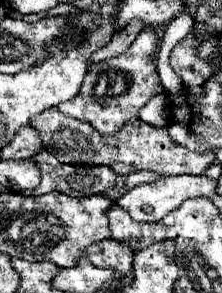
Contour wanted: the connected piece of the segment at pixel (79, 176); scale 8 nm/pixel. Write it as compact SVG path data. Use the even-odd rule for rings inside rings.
M42 149L34 161L42 171L42 181L38 189L22 191L22 195L44 195L50 191L60 191L70 197L88 197L106 193L118 183L118 177L110 167L84 167L60 163L52 153Z

